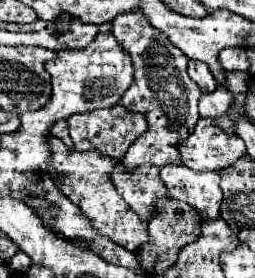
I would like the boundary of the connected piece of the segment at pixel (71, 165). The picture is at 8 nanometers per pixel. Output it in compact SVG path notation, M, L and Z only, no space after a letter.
M48 137L48 145L52 151L52 159L48 163L48 175L56 183L56 187L72 199L74 205L82 209L82 213L92 221L92 227L108 237L110 241L122 245L128 251L136 251L144 241L148 241L148 223L140 221L136 213L128 207L128 203L116 191L110 175L116 165L116 159L102 155L100 151L72 151L60 139Z

